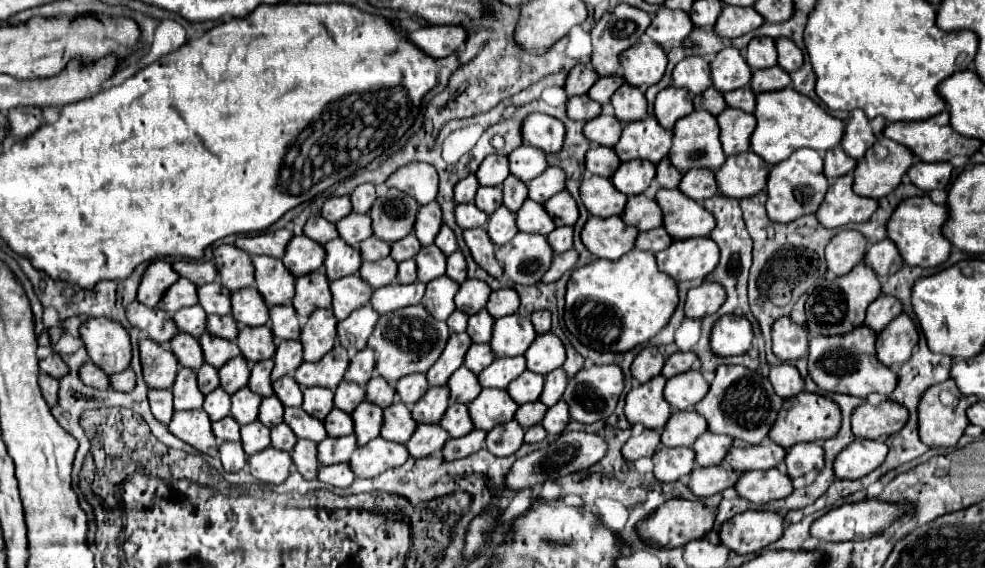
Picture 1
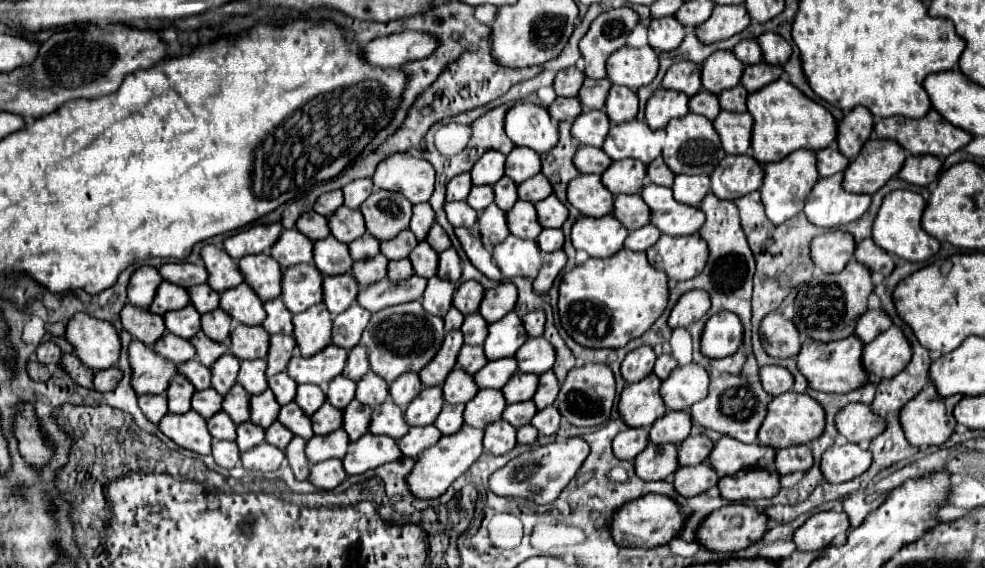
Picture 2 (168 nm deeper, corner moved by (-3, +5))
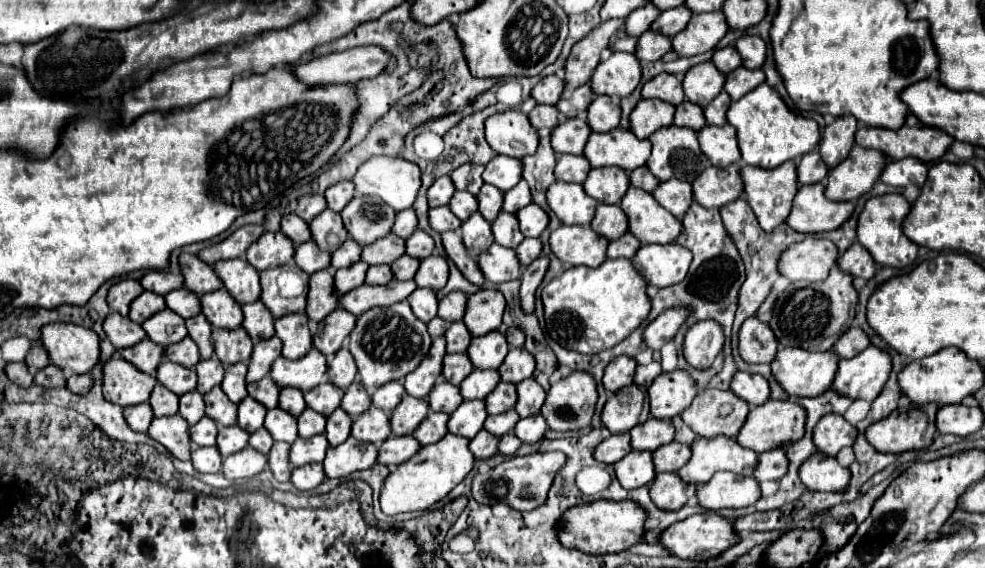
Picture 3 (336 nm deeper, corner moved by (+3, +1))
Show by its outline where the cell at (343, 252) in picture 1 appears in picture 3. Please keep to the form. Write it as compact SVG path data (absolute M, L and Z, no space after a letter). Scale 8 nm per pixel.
M308 240L306 244L300 244L296 248L296 254L294 254L294 260L296 264L308 272L308 274L314 274L318 270L326 270L330 266L330 254L324 252L324 250L318 250L318 244L314 240Z

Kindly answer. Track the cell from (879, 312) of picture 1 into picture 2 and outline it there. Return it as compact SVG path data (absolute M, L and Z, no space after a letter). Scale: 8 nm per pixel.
M868 310L864 316L860 316L860 322L856 324L856 336L862 344L868 344L890 326L892 322L882 310Z

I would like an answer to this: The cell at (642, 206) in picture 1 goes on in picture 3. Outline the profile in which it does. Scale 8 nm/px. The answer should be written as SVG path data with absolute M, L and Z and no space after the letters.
M598 204L596 216L590 222L590 226L594 230L598 230L598 234L616 240L622 234L628 232L628 216L620 206L614 204Z

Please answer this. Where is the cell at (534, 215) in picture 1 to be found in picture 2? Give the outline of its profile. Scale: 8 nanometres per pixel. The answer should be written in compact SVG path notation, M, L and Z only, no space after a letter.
M518 200L514 204L514 208L506 214L506 222L508 222L510 234L516 238L536 240L536 236L542 232L542 226L538 224L536 210L534 210L532 202Z

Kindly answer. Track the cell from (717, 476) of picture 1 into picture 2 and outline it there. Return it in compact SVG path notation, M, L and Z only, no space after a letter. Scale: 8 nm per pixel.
M706 462L696 466L680 466L674 476L674 490L680 496L698 496L716 486L718 480L718 474Z

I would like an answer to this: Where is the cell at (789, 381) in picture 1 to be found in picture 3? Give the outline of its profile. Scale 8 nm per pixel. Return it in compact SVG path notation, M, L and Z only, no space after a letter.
M736 372L732 378L730 390L744 398L748 404L764 404L770 398L770 384L760 374L748 374L748 372Z

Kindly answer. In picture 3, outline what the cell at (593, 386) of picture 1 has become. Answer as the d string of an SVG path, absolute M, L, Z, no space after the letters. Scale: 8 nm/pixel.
M578 370L552 384L540 414L546 418L548 428L556 432L584 430L592 424L596 402L598 390L594 376Z

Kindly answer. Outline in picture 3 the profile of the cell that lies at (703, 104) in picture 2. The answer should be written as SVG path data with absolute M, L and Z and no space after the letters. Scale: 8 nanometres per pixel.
M684 100L674 114L674 124L676 126L690 126L692 130L700 130L706 126L704 110L698 104L692 104L690 100Z

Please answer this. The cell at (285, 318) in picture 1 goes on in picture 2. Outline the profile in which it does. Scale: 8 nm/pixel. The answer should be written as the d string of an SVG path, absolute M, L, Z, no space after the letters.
M280 298L264 302L266 320L262 322L268 334L292 334L292 314L286 310Z

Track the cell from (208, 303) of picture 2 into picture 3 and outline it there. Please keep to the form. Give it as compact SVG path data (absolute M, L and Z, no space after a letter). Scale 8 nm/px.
M180 288L180 290L166 294L164 300L166 300L166 306L170 310L174 310L176 314L180 314L182 318L192 318L192 316L198 316L202 312L200 296L186 290L186 288Z

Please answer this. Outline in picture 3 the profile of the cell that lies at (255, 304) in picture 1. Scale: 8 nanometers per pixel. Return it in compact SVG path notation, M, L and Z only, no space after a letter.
M226 288L204 294L200 300L202 300L202 314L208 318L212 326L216 328L240 328L242 326L242 320L244 320L242 306L234 302L234 298L228 294Z

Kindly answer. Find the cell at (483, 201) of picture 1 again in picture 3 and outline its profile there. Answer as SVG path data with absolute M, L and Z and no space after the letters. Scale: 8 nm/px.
M456 192L454 198L450 200L450 210L452 210L462 222L466 222L466 220L478 210L478 198L476 198L474 194Z

